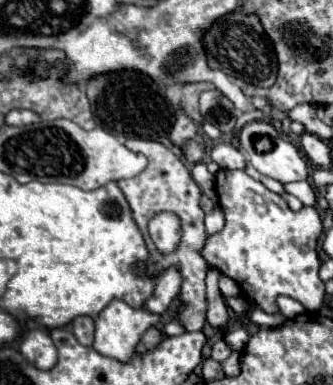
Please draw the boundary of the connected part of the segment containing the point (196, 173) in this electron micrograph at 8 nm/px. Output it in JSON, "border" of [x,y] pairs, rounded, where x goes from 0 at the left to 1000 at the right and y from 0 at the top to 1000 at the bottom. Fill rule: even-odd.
{"border":[[[610,421],[586,426],[574,444],[574,455],[598,486],[610,491],[610,501],[616,501],[616,506],[628,506],[628,514],[652,530],[655,512],[646,509],[652,504],[643,481],[646,457],[628,447],[616,429],[619,426]]]}

